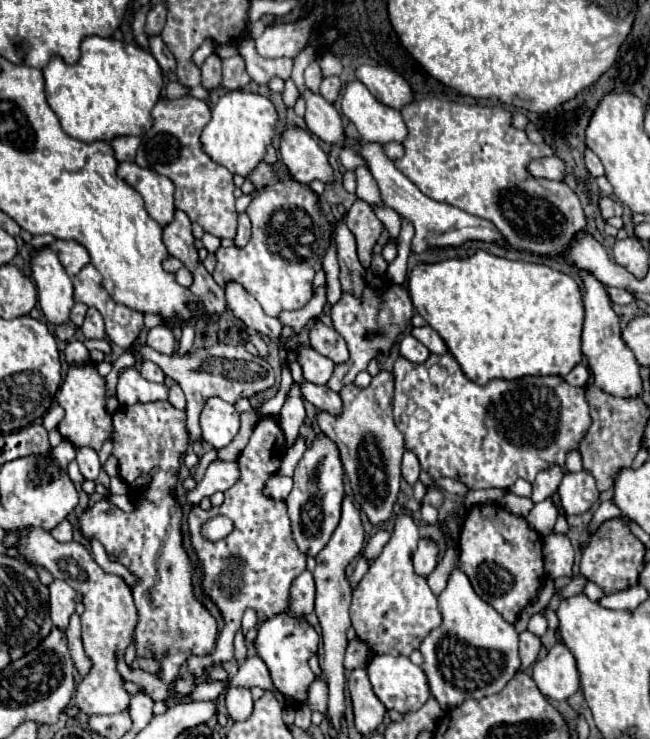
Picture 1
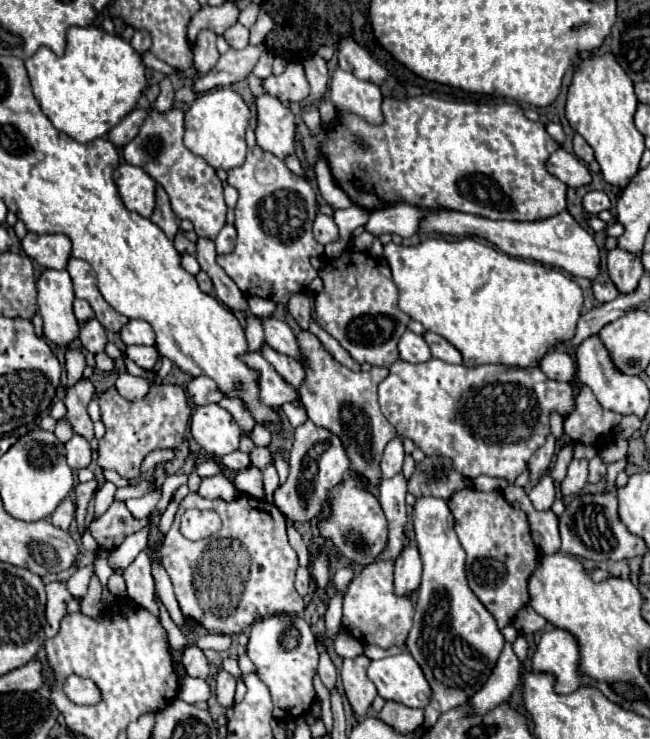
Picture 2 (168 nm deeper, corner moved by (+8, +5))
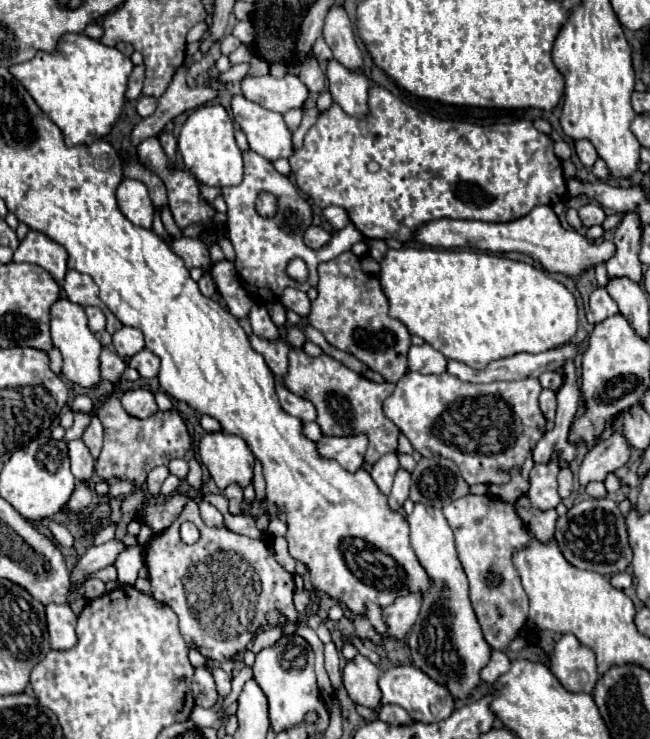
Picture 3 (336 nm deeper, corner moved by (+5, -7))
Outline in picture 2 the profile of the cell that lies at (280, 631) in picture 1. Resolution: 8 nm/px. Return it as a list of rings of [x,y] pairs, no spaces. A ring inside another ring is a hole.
[[[279,614],[257,620],[251,626],[247,656],[255,664],[257,676],[267,684],[275,710],[273,716],[279,722],[293,722],[307,714],[313,706],[317,694],[313,688],[313,676],[317,674],[317,648],[309,624],[299,616]]]

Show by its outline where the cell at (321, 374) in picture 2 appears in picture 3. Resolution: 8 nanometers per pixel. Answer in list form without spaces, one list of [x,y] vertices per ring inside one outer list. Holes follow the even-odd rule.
[[[290,328],[288,330],[288,344],[290,348],[290,366],[288,366],[288,376],[284,378],[284,386],[292,390],[294,394],[310,400],[316,406],[316,422],[322,430],[324,436],[356,436],[356,434],[366,434],[368,436],[368,448],[366,448],[366,464],[376,464],[376,460],[388,452],[394,452],[398,448],[398,436],[400,430],[396,428],[394,422],[390,422],[382,414],[382,402],[394,392],[392,382],[370,382],[364,376],[356,374],[354,370],[346,368],[332,356],[320,354],[320,356],[308,356],[302,346],[304,346],[304,332],[300,328]]]

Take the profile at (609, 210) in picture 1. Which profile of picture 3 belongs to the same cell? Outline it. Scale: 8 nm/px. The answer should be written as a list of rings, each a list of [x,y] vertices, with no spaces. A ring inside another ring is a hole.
[[[586,204],[586,206],[582,206],[582,208],[578,210],[578,214],[580,214],[582,224],[584,224],[586,228],[590,228],[590,226],[594,226],[594,224],[604,224],[604,220],[606,220],[606,214],[604,214],[602,206],[598,206],[598,204]]]

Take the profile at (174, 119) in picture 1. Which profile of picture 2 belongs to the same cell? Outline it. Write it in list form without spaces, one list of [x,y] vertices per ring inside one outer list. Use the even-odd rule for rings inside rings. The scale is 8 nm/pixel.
[[[149,108],[149,116],[141,126],[139,134],[123,148],[123,158],[145,172],[165,188],[171,200],[171,208],[177,218],[187,218],[195,224],[195,232],[199,238],[215,240],[219,230],[225,226],[225,200],[223,186],[217,178],[215,170],[199,156],[189,152],[183,144],[183,112],[171,108],[161,114]]]

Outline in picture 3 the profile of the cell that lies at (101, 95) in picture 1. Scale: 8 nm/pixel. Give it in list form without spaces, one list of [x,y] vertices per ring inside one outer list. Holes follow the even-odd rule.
[[[64,34],[56,54],[38,52],[32,60],[16,64],[10,72],[24,84],[42,112],[62,130],[66,146],[92,144],[104,138],[126,106],[128,76],[134,64],[120,50],[86,34]]]

